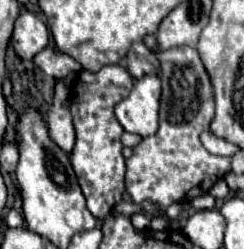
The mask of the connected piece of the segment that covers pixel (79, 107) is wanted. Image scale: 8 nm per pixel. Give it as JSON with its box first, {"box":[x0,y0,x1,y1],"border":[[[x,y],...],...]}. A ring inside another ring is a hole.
{"box":[71,64,133,220],"border":[[[121,64],[103,66],[99,72],[81,72],[73,84],[73,102],[71,114],[77,132],[77,142],[71,152],[73,170],[77,174],[79,186],[87,200],[87,210],[103,220],[113,204],[121,202],[121,194],[125,192],[125,158],[121,154],[121,134],[123,126],[113,114],[113,108],[131,92],[133,78]]]}

